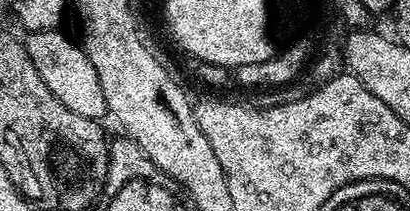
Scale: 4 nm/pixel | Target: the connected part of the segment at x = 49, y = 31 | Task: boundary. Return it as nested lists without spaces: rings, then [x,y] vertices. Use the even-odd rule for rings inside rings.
[[[43,27],[40,30],[29,31],[24,38],[26,51],[33,66],[40,73],[48,90],[62,104],[77,112],[80,116],[94,121],[101,121],[109,113],[104,92],[97,79],[95,69],[90,65],[86,54],[81,49],[66,40],[65,36],[55,27]]]

